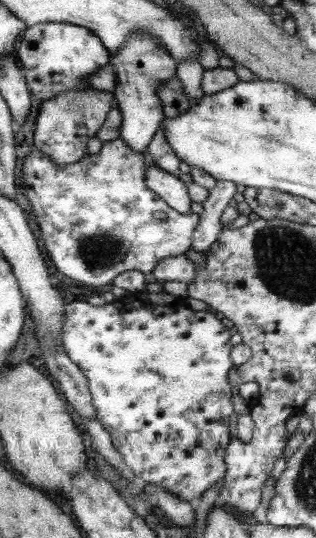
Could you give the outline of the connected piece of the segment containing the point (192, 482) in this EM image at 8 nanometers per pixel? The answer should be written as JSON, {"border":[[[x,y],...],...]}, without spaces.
{"border":[[[147,290],[132,292],[128,296],[116,298],[113,302],[105,302],[100,306],[93,306],[87,301],[68,301],[66,304],[66,319],[62,332],[63,349],[78,367],[87,375],[92,401],[96,408],[96,415],[106,431],[112,436],[113,444],[122,454],[126,465],[134,471],[138,477],[142,477],[147,483],[151,483],[167,489],[172,495],[179,497],[182,501],[192,501],[200,497],[204,491],[214,487],[220,479],[228,472],[225,464],[226,445],[230,443],[230,415],[234,413],[232,403],[232,391],[230,391],[230,369],[232,365],[230,345],[230,331],[220,323],[212,311],[195,311],[187,306],[187,297],[177,297],[168,294],[165,290],[159,294],[151,294]]]}

